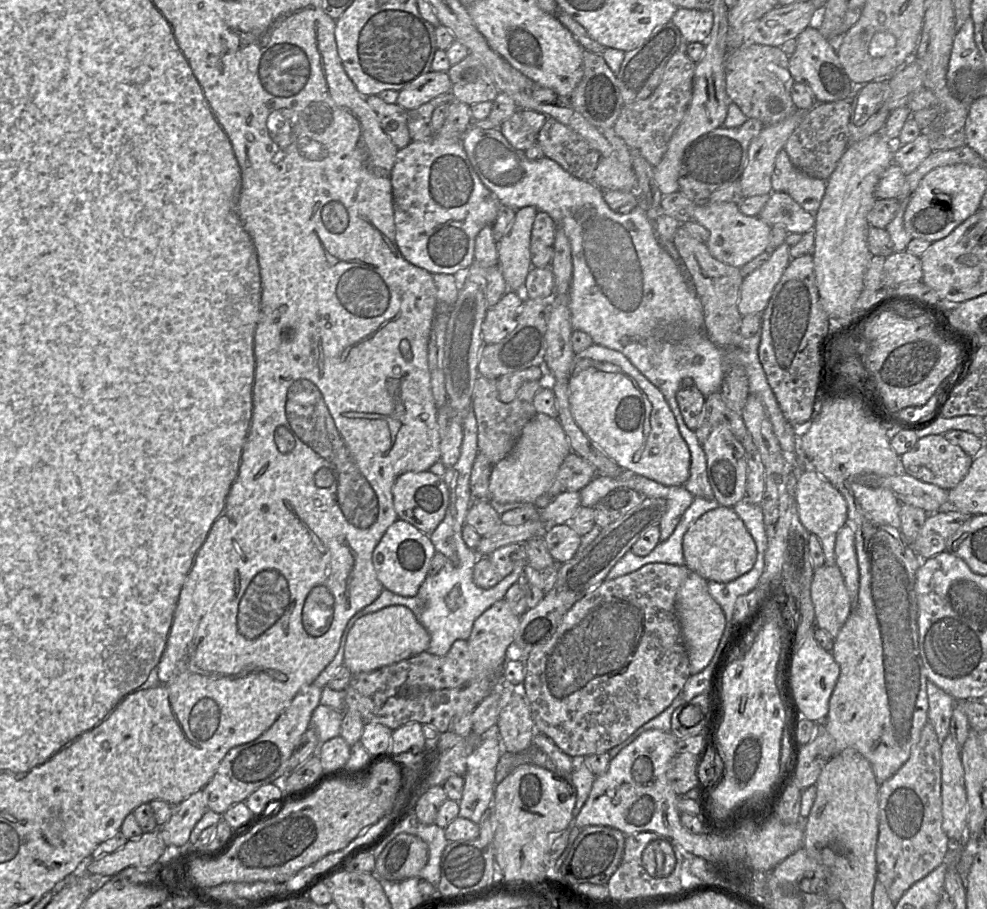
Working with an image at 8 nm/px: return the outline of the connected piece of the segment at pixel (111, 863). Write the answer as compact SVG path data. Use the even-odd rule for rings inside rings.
M158 830L130 839L118 850L99 859L90 858L86 872L93 877L111 877L128 867L150 867L163 855L167 846Z

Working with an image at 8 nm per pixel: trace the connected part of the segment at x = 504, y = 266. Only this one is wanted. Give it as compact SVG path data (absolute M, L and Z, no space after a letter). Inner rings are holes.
M526 206L516 210L505 235L497 242L498 266L510 291L522 292L531 264L531 233L538 210Z

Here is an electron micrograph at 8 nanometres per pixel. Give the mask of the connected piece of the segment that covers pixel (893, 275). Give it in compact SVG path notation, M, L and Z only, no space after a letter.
M907 250L894 252L887 256L883 269L886 275L886 285L890 288L896 288L906 281L922 280L920 257Z

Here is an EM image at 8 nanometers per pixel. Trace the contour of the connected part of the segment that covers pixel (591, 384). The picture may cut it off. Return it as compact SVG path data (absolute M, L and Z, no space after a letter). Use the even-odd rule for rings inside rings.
M592 344L581 352L575 354L569 372L569 398L571 413L582 431L598 445L623 471L631 471L665 486L683 486L689 478L690 451L681 437L675 417L666 402L663 394L655 387L621 352Z

